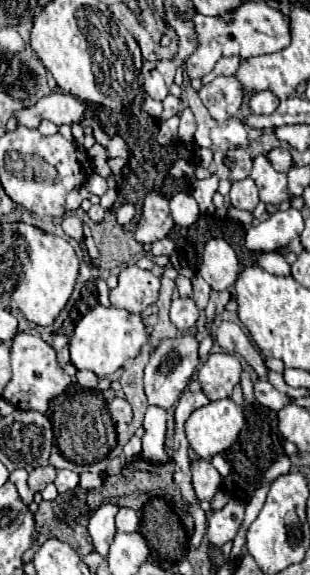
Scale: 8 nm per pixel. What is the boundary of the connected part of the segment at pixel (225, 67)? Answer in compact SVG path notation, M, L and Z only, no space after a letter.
M233 55L233 57L223 57L223 59L219 59L217 65L213 67L213 71L203 77L203 83L209 83L209 81L213 81L213 79L219 77L219 75L235 75L235 71L239 69L241 61L243 61L241 55Z

